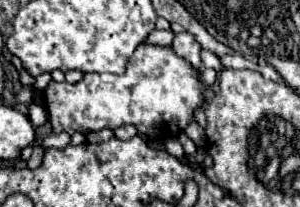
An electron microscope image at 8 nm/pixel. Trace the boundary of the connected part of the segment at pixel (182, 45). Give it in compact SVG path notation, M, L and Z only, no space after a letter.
M189 32L175 34L175 38L173 38L173 50L175 50L175 54L179 54L181 58L185 58L189 64L193 64L197 70L201 70L201 58L199 58L201 46L199 46L199 42L195 40L193 34L189 34Z

